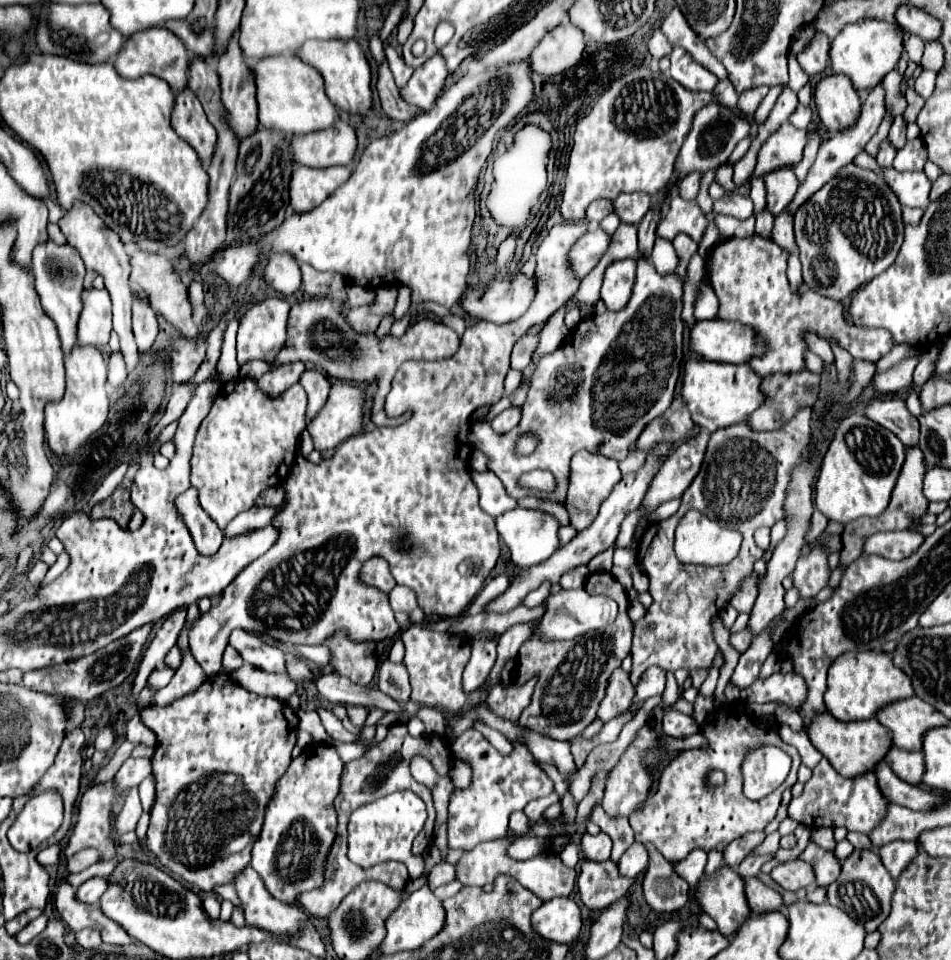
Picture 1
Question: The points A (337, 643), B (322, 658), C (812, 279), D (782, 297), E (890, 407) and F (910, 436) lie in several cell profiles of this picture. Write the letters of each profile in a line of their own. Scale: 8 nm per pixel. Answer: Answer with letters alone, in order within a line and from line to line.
A
B
C
D
E F

